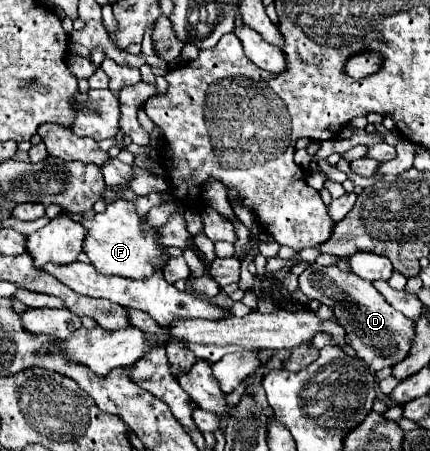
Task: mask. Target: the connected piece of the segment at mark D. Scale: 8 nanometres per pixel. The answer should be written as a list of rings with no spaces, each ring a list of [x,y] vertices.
[[[311,263],[299,275],[299,289],[307,295],[307,299],[317,299],[329,307],[333,307],[337,321],[345,327],[351,337],[349,343],[355,349],[357,357],[369,365],[371,371],[379,371],[383,367],[391,367],[405,359],[411,341],[413,341],[413,321],[405,319],[399,311],[395,311],[377,291],[375,287],[359,279],[353,273],[343,273],[335,265],[323,267]]]

